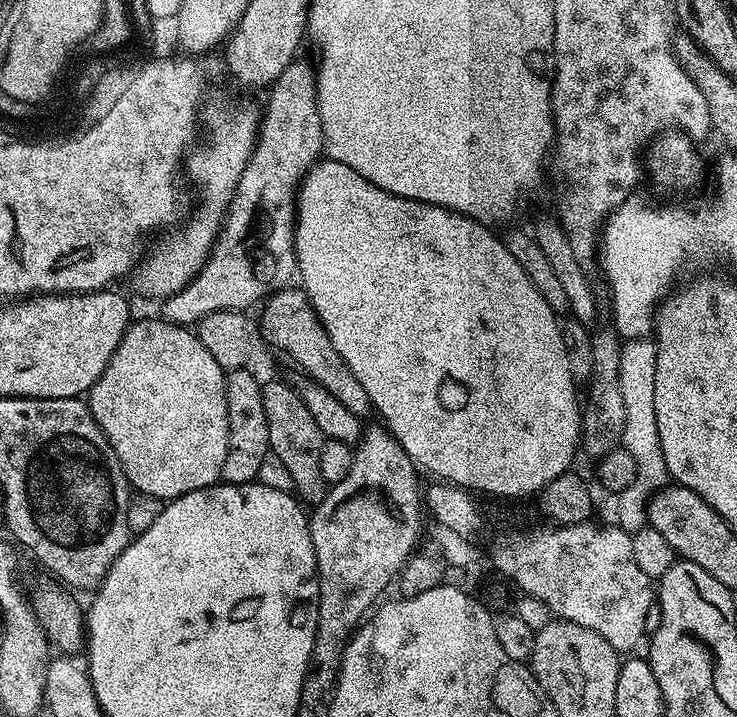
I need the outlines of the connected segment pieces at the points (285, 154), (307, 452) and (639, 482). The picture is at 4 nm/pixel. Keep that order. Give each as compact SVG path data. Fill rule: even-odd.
M303 58L293 60L282 74L267 89L268 105L264 108L264 116L259 117L256 144L252 148L250 158L246 162L246 170L242 170L242 178L238 178L236 192L228 203L228 211L216 241L212 244L212 252L206 258L202 270L182 290L163 301L163 319L172 324L185 326L199 325L202 318L215 312L239 312L248 310L251 304L259 305L261 301L280 291L289 283L288 280L297 275L296 251L292 241L292 233L296 226L296 194L304 175L311 170L313 164L321 159L324 152L324 135L322 134L322 118L316 105L316 69Z
M272 380L262 387L262 410L266 410L266 430L270 430L269 451L285 465L292 478L295 495L303 503L319 504L328 489L319 469L319 451L326 437L318 430L310 410L306 410L306 402L302 402L295 387Z
M652 338L627 341L620 349L618 383L622 385L622 403L626 406L626 424L620 444L628 451L636 467L634 482L615 497L615 523L629 534L645 527L648 518L648 497L669 483L662 446L658 442L658 422L654 418L654 370L656 341Z

